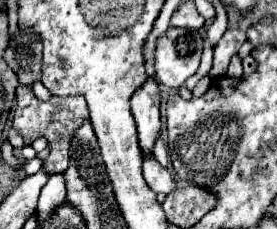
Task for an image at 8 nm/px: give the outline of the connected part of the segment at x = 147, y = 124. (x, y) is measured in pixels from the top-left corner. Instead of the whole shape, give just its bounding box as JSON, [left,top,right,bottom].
[131,78,161,154]

